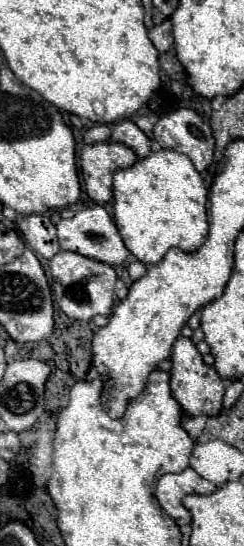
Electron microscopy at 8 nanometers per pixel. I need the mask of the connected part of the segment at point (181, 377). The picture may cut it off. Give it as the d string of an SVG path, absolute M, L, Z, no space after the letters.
M179 337L173 345L173 357L171 357L171 391L173 397L179 401L181 395L181 405L185 415L195 417L195 415L219 415L223 409L223 383L221 377L217 375L217 369L207 365L197 349L197 343L193 343L187 337Z

